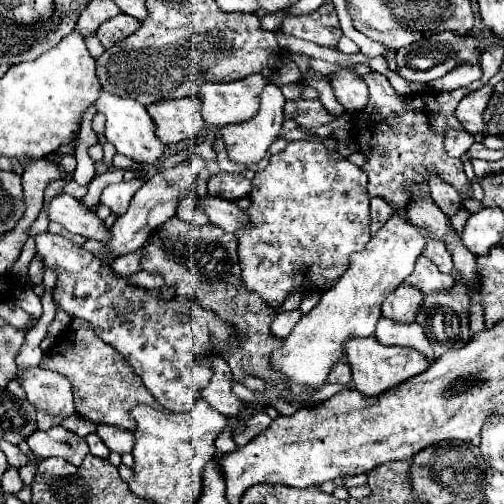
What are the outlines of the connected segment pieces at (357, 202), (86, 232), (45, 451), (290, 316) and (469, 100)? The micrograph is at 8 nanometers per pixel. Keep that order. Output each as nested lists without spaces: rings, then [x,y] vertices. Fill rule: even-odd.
[[[297,140],[285,152],[271,156],[267,168],[255,174],[249,198],[253,202],[245,210],[249,226],[235,232],[243,268],[241,278],[249,290],[257,292],[273,308],[281,308],[283,300],[293,292],[325,292],[325,286],[337,282],[345,268],[349,268],[349,256],[361,252],[369,242],[367,176],[339,152],[329,152],[319,140]]]
[[[59,194],[49,204],[49,220],[59,222],[73,234],[81,234],[93,240],[109,240],[109,228],[97,218],[95,210],[85,208],[79,200],[67,194]]]
[[[53,426],[49,430],[37,430],[27,438],[31,452],[39,458],[63,458],[73,466],[81,466],[85,454],[89,454],[87,442],[63,426]]]
[[[291,310],[291,312],[277,312],[275,318],[273,318],[273,324],[271,324],[271,330],[275,336],[279,338],[285,338],[289,336],[289,332],[293,330],[293,326],[297,324],[297,320],[301,318],[301,310]]]
[[[485,84],[475,92],[469,92],[457,106],[457,120],[463,124],[463,128],[469,134],[477,134],[477,132],[485,132],[485,120],[483,120],[483,112],[487,108],[487,102],[493,94],[493,86]]]

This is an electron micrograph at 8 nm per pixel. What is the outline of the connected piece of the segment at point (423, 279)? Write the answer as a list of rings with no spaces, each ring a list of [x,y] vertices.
[[[419,256],[415,270],[405,278],[405,284],[419,288],[423,294],[433,294],[433,292],[449,290],[455,284],[455,280],[451,274],[439,272],[431,260],[427,260],[425,256]]]

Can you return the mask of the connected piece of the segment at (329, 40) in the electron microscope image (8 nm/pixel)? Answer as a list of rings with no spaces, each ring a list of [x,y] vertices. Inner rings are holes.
[[[325,2],[311,14],[287,16],[281,24],[281,32],[303,40],[313,40],[319,46],[331,46],[331,48],[337,46],[337,40],[343,34],[339,18],[335,14],[335,6],[331,2]]]

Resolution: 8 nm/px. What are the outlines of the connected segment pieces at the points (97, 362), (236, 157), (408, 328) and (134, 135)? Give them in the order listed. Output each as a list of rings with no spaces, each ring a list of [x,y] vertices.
[[[73,318],[69,328],[57,338],[57,350],[53,344],[43,354],[41,368],[59,372],[71,382],[75,412],[91,420],[93,424],[111,424],[133,432],[135,420],[131,416],[131,408],[135,408],[137,404],[161,408],[153,394],[143,386],[141,378],[133,372],[129,362],[115,348],[103,342],[87,322],[79,318]]]
[[[269,84],[261,92],[261,108],[255,114],[255,118],[243,122],[243,124],[229,124],[229,126],[219,128],[219,134],[221,134],[223,142],[225,142],[225,148],[227,148],[227,154],[229,154],[231,162],[239,162],[239,164],[247,164],[249,166],[249,164],[257,164],[257,162],[261,162],[265,158],[269,146],[281,134],[281,124],[285,120],[285,116],[283,116],[283,104],[285,104],[285,96],[281,94],[279,86]]]
[[[381,318],[375,330],[375,338],[381,340],[381,344],[385,346],[409,346],[415,348],[417,352],[421,352],[423,356],[427,356],[429,362],[435,360],[433,348],[423,332],[423,328],[413,322],[413,324],[401,324],[389,318]]]
[[[101,90],[99,98],[97,98],[97,108],[99,112],[105,114],[107,118],[107,124],[105,124],[105,138],[117,148],[119,154],[139,162],[139,164],[159,164],[165,156],[165,148],[167,144],[163,144],[159,138],[157,138],[157,128],[153,124],[153,118],[149,116],[147,108],[143,104],[139,104],[137,100],[131,100],[131,98],[119,98],[119,96],[113,96],[105,90]]]

